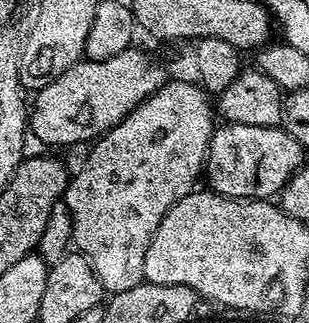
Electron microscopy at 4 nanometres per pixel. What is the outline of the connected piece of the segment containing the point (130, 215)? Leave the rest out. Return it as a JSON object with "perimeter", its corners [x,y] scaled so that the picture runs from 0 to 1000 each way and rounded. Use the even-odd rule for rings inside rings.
{"perimeter":[[[537,251],[485,303],[453,316],[382,390],[311,430],[262,529],[227,548],[204,622],[236,684],[236,749],[246,771],[298,811],[307,854],[343,913],[411,904],[411,892],[437,892],[469,870],[463,805],[502,706],[515,706],[528,669],[540,669],[553,641],[641,573],[638,548],[647,539],[654,548],[667,523],[676,437],[696,399],[689,365],[696,341],[680,294],[634,251]]]}

